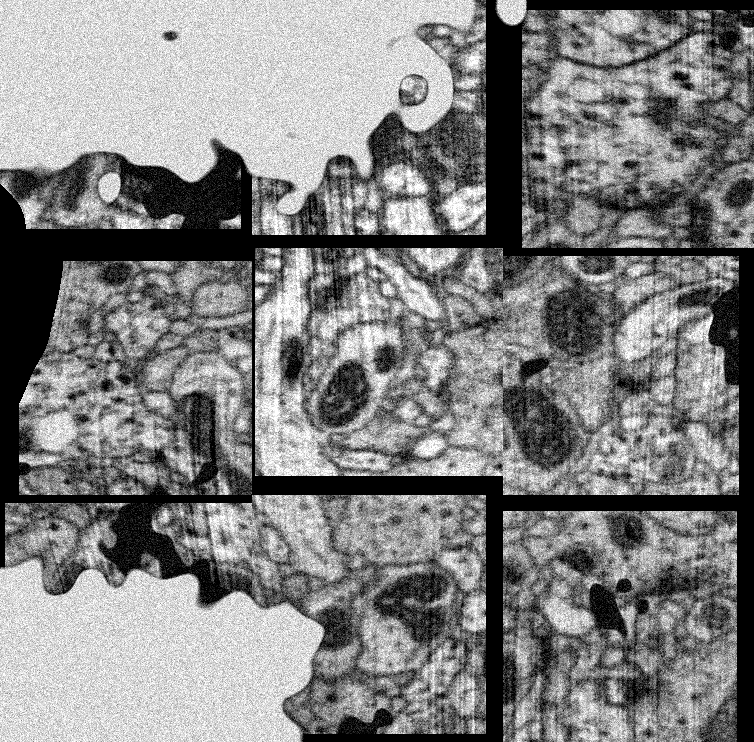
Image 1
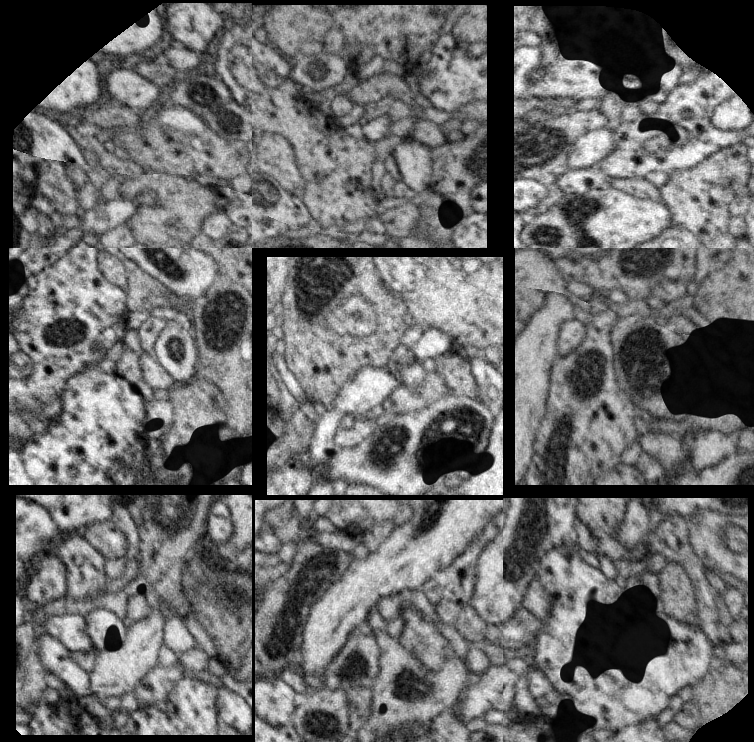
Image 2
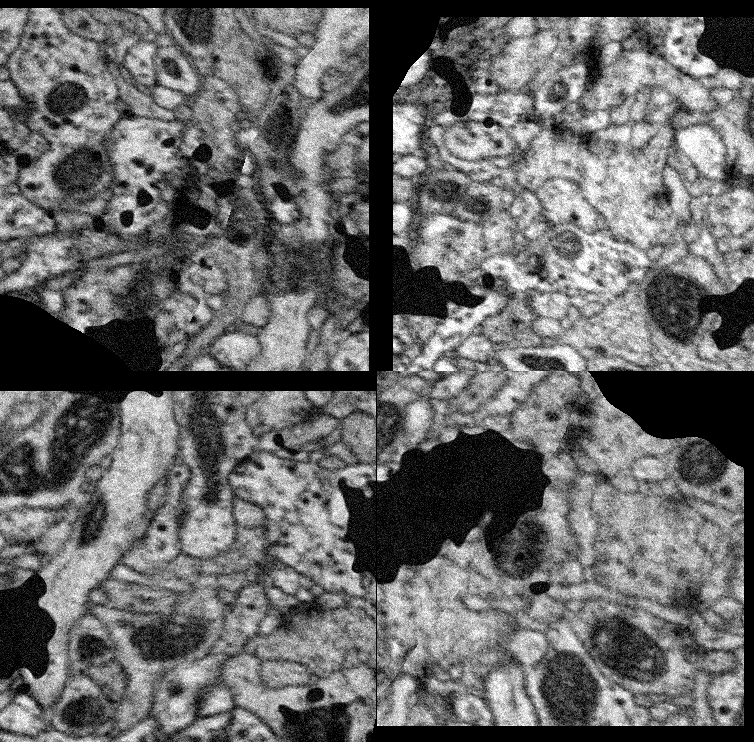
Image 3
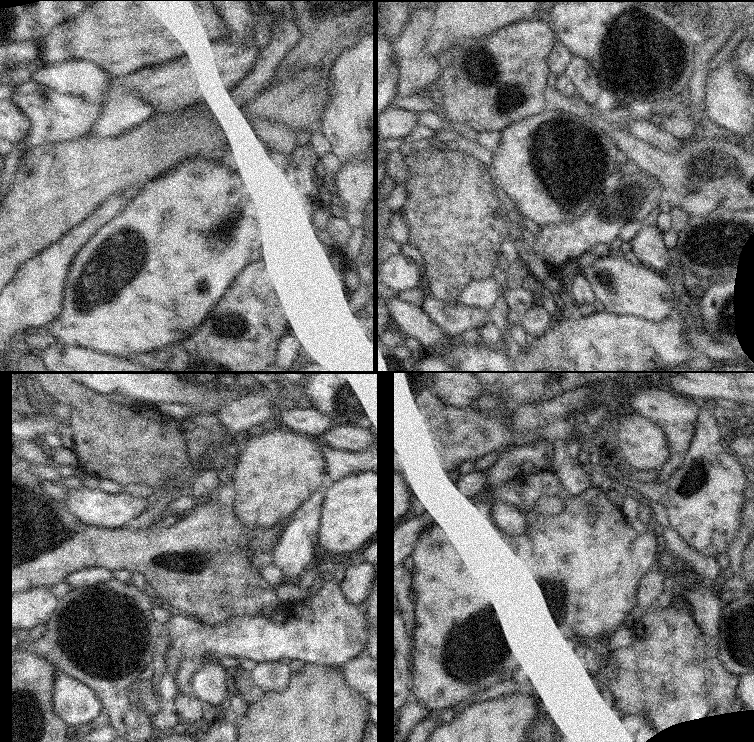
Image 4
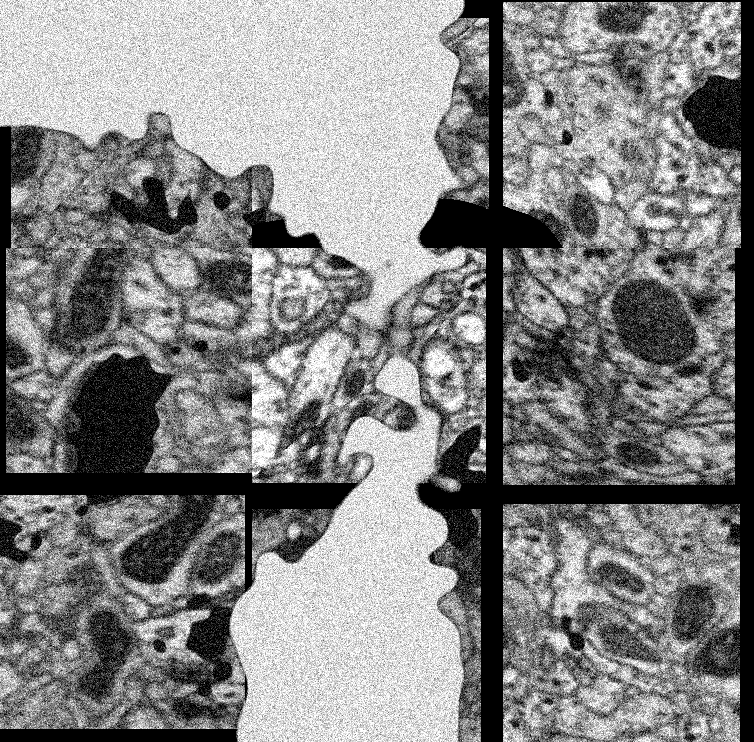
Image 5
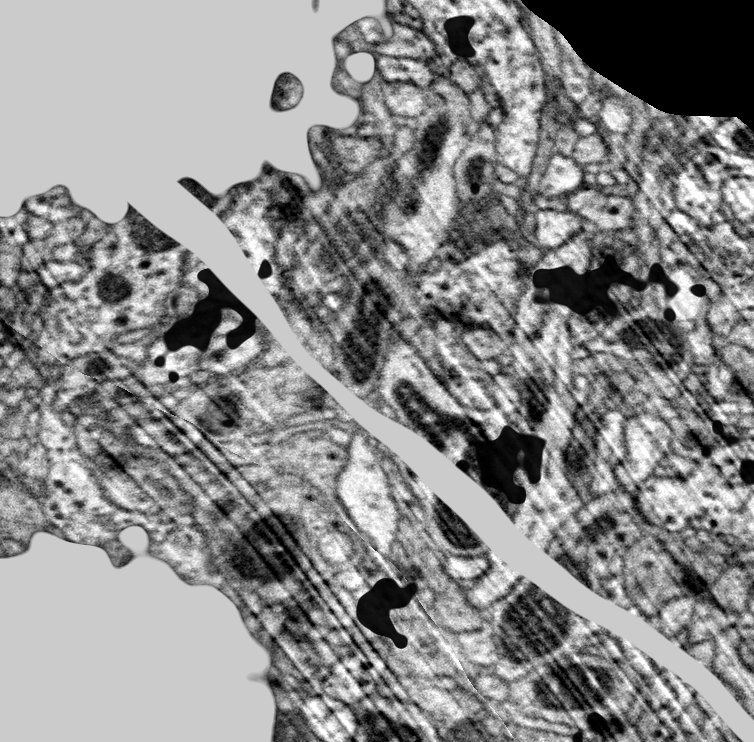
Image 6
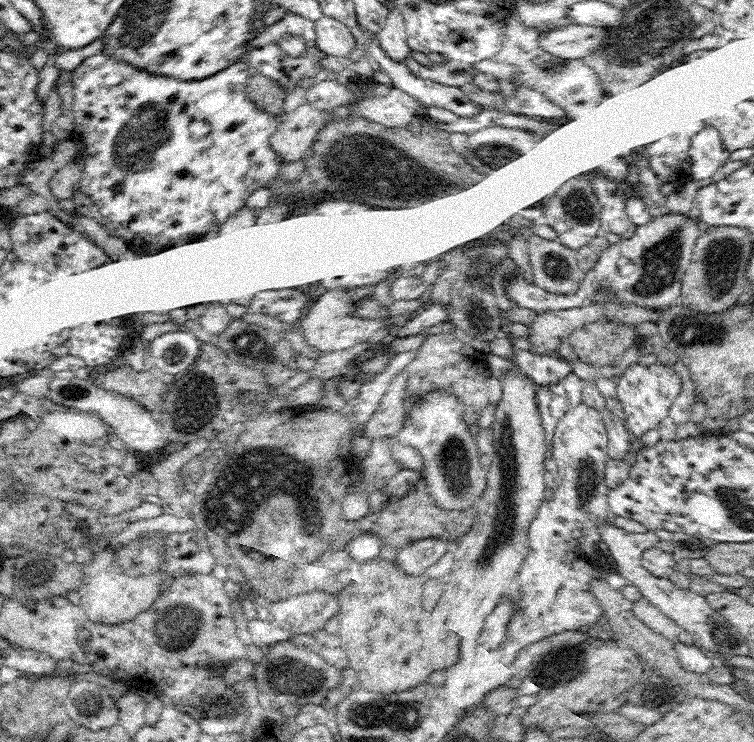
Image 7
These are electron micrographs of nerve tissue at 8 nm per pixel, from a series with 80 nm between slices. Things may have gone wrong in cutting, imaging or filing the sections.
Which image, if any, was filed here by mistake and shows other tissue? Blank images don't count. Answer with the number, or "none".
4

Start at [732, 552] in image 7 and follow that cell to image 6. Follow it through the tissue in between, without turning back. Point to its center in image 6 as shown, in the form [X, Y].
[734, 588]

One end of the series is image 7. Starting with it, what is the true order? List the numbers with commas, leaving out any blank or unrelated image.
7, 1, 2, 3, 6, 5

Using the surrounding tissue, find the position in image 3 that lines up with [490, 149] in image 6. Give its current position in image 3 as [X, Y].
[335, 342]

